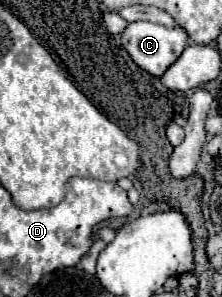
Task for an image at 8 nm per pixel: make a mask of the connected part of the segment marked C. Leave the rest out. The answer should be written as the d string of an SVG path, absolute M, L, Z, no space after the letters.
M135 21L121 33L121 45L129 57L151 75L159 77L175 63L175 59L187 47L187 31L181 27L163 27L159 23Z

